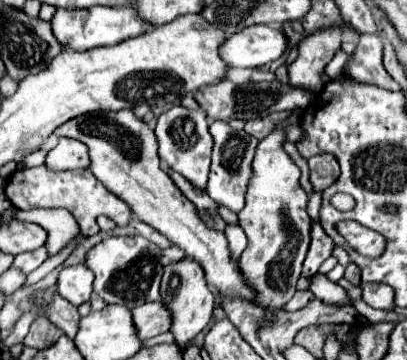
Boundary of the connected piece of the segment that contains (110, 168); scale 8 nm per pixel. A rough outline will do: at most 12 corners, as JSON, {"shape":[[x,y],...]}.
{"shape":[[132,109],[56,129],[140,221],[198,261],[212,291],[254,301],[226,237],[160,165]]}

